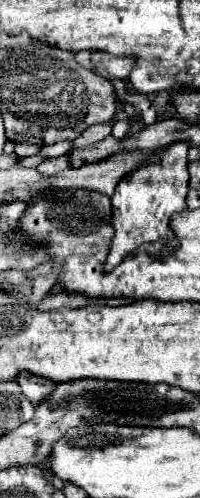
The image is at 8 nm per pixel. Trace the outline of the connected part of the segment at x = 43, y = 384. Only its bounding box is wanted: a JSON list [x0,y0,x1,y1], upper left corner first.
[18,377,54,405]

